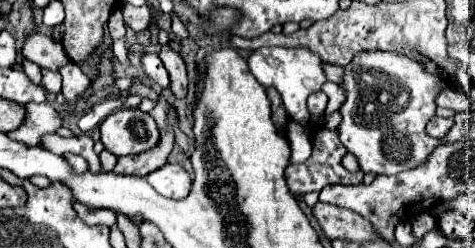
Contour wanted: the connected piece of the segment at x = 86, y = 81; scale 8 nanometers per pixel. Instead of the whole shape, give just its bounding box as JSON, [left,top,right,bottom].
[60,62,90,104]

